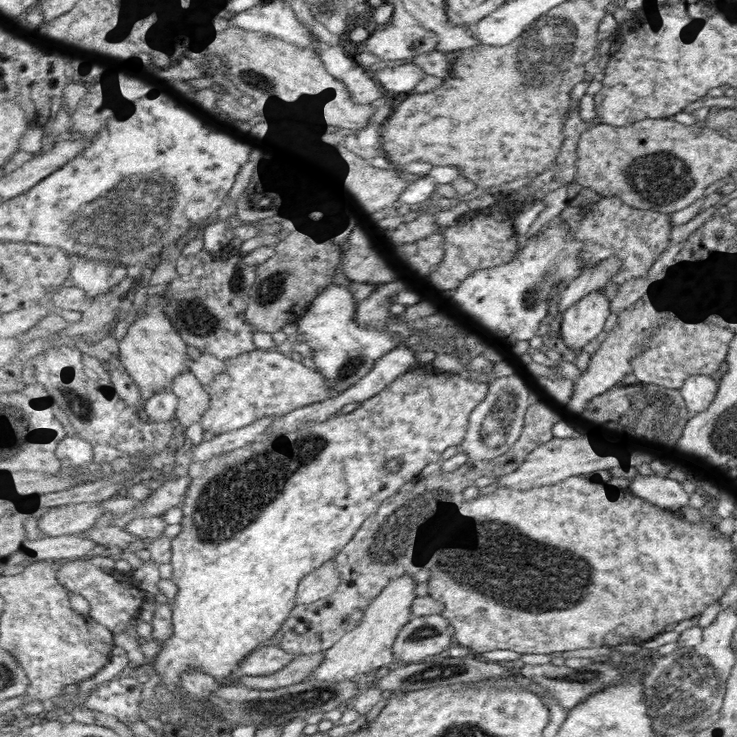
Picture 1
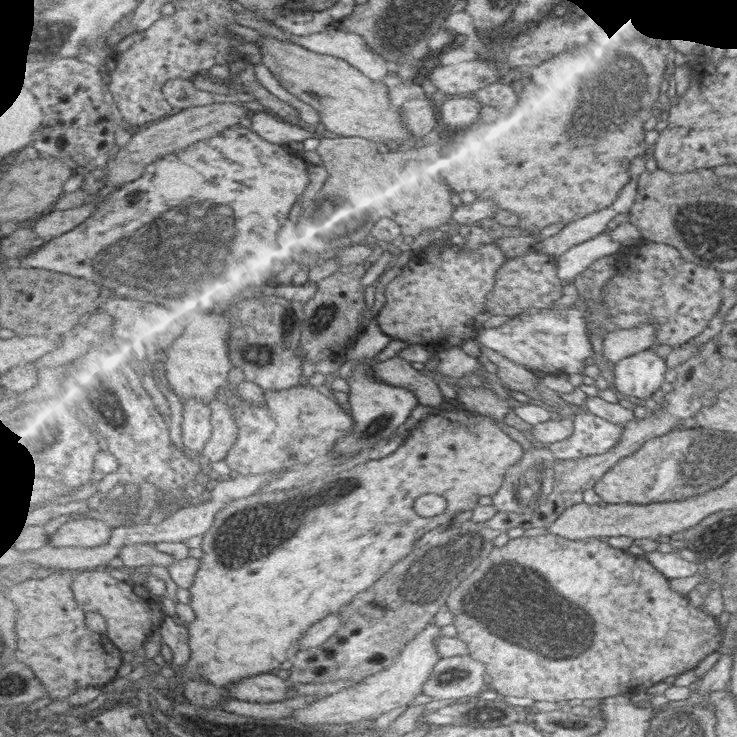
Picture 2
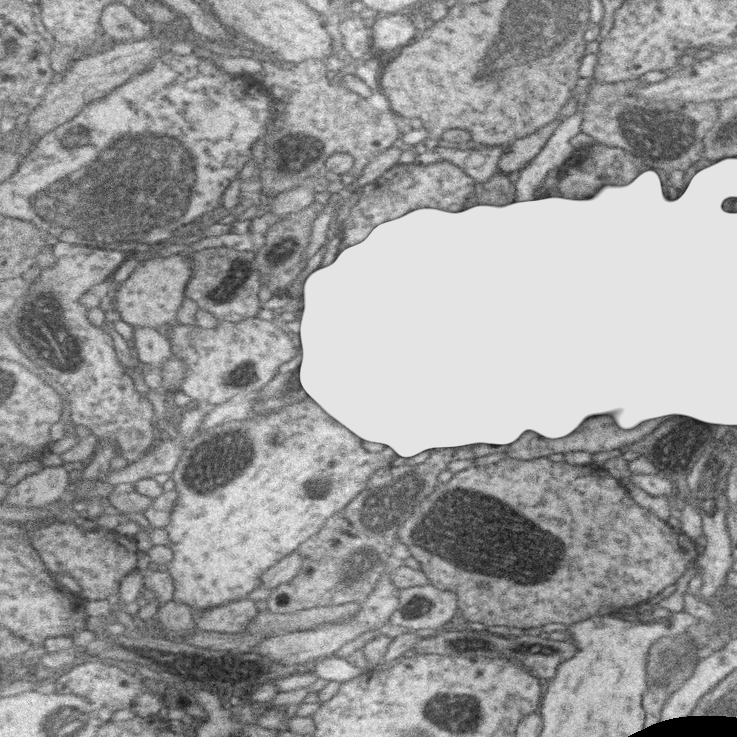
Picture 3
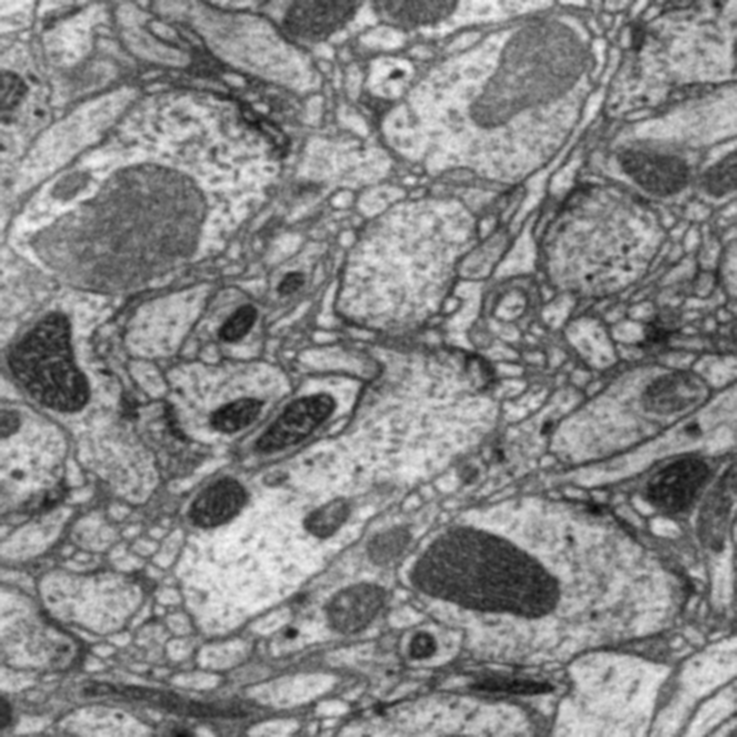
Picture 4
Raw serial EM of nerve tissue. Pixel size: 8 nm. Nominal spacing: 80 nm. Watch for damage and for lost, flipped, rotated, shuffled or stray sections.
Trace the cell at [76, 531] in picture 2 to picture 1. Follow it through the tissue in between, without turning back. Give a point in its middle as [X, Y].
[68, 519]

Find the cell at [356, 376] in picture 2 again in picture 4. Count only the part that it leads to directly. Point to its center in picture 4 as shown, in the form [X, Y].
[302, 419]

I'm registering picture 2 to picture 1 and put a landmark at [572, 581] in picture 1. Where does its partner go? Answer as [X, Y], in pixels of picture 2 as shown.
[584, 634]

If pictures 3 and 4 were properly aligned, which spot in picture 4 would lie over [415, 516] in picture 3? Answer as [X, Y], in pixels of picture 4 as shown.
[419, 556]

